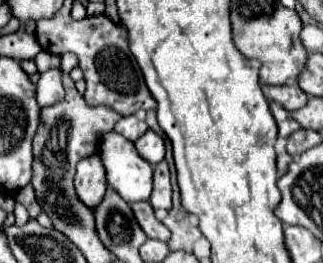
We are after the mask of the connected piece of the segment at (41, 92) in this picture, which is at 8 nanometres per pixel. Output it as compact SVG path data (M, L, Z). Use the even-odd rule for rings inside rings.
M51 69L47 73L41 73L41 79L37 81L37 103L41 107L51 107L59 101L63 101L65 89L61 85L61 71Z

